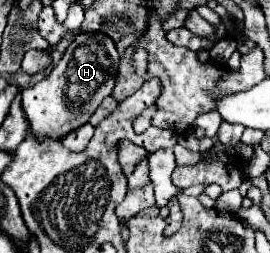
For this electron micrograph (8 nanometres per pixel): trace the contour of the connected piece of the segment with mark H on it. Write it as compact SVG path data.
M79 32L55 68L39 84L21 90L23 110L31 124L31 134L37 138L49 136L59 140L69 130L89 122L97 106L113 92L119 62L121 54L107 34Z

